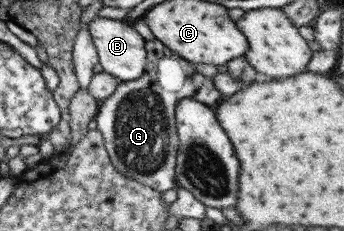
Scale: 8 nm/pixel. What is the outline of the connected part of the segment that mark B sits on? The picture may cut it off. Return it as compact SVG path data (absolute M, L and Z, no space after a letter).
M96 16L88 24L93 47L96 50L97 62L103 68L103 72L117 78L121 83L136 80L143 75L147 64L145 53L145 40L132 25L123 20L113 20Z

